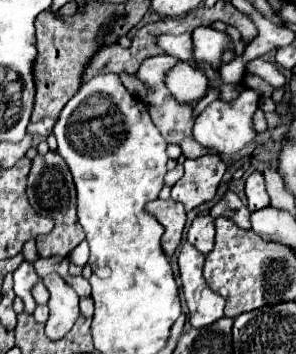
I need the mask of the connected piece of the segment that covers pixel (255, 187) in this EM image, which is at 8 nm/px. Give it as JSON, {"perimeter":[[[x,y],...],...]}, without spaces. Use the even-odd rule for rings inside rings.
{"perimeter":[[[253,172],[253,174],[247,178],[245,194],[247,194],[247,198],[249,198],[249,210],[251,210],[251,212],[269,206],[269,194],[267,194],[267,190],[265,190],[265,180],[263,180],[263,174],[261,174],[261,172]]]}

